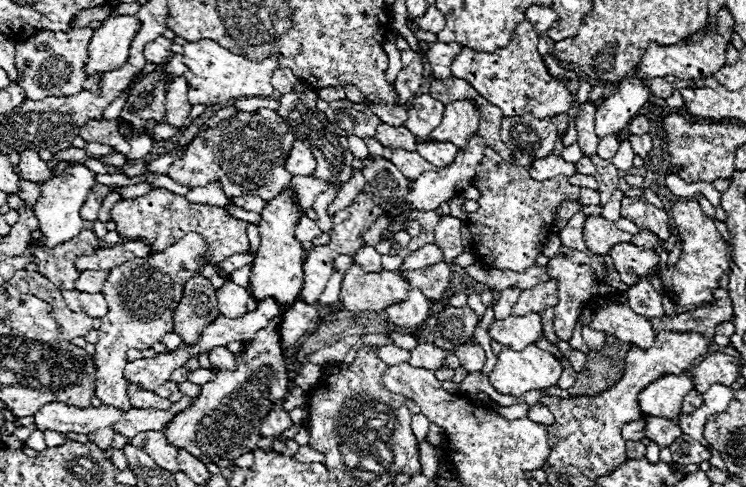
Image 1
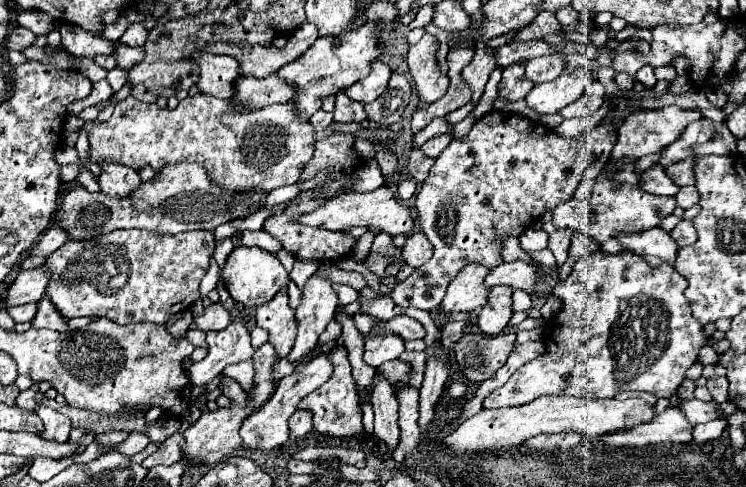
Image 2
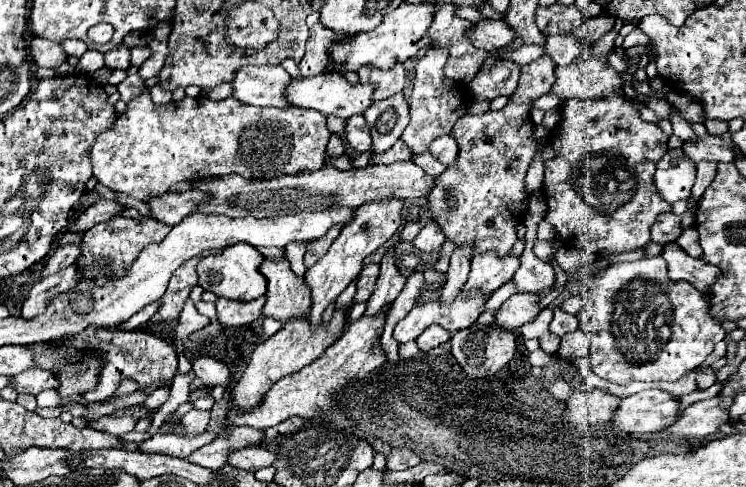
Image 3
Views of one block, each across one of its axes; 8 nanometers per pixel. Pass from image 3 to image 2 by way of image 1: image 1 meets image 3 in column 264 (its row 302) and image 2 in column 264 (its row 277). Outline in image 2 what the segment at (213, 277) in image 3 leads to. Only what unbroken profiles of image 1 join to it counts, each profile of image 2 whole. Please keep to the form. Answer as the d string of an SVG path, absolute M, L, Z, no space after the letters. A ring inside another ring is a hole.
M256 246L234 248L222 268L222 278L228 286L230 296L234 300L238 300L242 306L260 306L260 304L268 302L270 298L274 298L280 290L288 288L288 282L290 282L290 276L284 270L284 266L280 264L280 260L276 258L276 254L270 254Z

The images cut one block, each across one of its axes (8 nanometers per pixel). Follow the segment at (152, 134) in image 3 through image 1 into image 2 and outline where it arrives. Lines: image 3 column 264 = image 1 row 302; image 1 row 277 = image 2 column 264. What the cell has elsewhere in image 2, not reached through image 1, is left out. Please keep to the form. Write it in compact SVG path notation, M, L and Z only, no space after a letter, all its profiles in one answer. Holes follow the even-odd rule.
M196 94L194 98L184 98L176 110L160 110L156 104L144 104L128 96L126 100L114 106L112 116L106 122L84 122L82 130L88 132L90 158L94 164L100 162L118 162L138 170L144 164L150 164L158 172L166 164L196 162L206 168L210 182L222 190L232 190L236 194L250 192L268 192L272 188L284 186L286 182L298 182L298 170L312 158L314 152L314 128L308 120L302 120L294 114L290 104L272 104L264 110L252 110L246 114L230 114L230 100L210 98L208 94Z

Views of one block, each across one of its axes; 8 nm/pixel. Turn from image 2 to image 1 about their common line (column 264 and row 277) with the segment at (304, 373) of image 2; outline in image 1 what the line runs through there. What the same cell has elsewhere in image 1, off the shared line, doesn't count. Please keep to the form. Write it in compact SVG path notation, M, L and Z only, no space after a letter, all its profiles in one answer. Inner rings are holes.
M438 262L434 266L420 270L400 271L412 288L420 288L428 300L440 300L450 282L450 266L446 262Z

